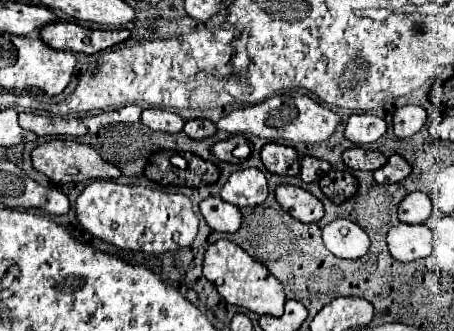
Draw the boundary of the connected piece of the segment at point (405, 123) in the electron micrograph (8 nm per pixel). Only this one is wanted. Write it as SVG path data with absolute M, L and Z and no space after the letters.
M406 105L396 109L394 113L394 133L404 139L404 137L412 137L414 133L418 133L424 125L428 123L428 113L424 107L418 105Z

